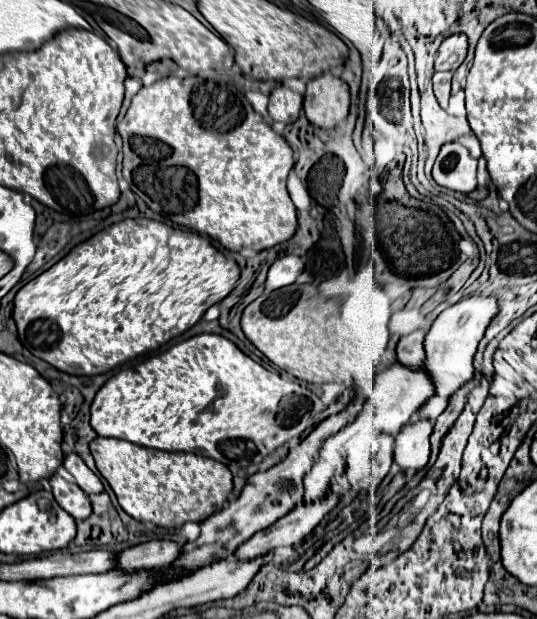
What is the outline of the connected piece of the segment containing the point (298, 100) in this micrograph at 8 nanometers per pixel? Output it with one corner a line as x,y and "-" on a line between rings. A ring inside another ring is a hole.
278,86
272,90
268,114
274,122
292,124
298,120
300,110
302,110
302,94
292,92
288,86

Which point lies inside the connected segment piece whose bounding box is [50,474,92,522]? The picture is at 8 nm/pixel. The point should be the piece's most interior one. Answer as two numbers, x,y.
69,496

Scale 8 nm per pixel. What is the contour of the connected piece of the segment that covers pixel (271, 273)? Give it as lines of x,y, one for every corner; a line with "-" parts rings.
282,256
278,258
270,268
268,268
268,276
266,276
266,290
272,292
276,288
288,286
292,284
298,274
304,270
304,262
298,256

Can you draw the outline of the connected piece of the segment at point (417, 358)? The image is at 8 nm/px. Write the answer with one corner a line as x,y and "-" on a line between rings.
428,326
426,328
418,328
408,336
402,336
398,342
398,362
402,362
408,368
418,368
424,364
424,338
426,338

